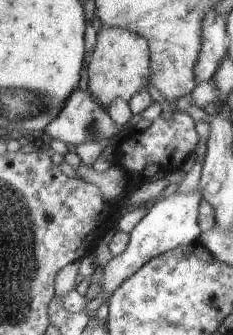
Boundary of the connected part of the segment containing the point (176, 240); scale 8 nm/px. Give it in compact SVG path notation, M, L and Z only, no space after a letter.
M198 188L191 193L183 194L176 191L168 197L157 198L146 215L132 227L124 251L112 256L112 259L103 267L100 292L96 293L95 297L106 295L106 301L108 301L110 295L114 293L114 289L138 271L144 263L174 247L197 241L198 235L201 233L197 225L198 207L201 200L202 195Z

